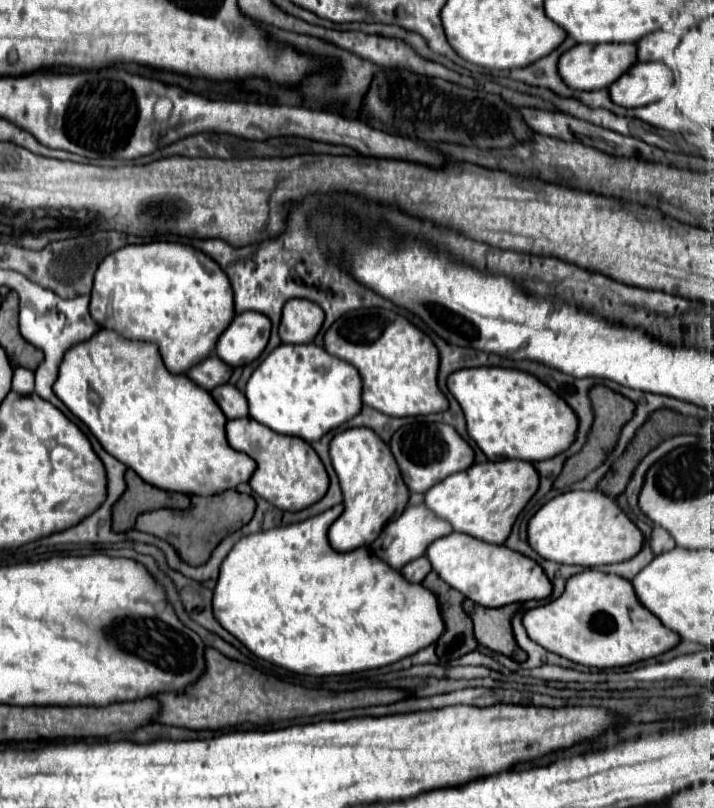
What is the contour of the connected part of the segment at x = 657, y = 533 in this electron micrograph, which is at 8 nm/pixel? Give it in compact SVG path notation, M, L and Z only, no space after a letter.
M654 527L652 537L650 537L650 547L652 547L652 553L654 553L654 555L660 555L660 553L666 553L666 551L674 549L676 543L674 543L674 539L668 535L668 531L664 531L662 527Z

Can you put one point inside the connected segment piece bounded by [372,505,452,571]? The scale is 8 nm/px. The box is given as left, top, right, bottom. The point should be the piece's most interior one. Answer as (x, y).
(406, 539)

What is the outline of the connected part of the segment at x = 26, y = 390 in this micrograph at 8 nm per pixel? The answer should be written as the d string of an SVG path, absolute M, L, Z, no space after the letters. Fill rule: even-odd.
M14 369L14 377L12 377L12 391L22 393L22 395L30 395L34 391L34 373L30 369Z

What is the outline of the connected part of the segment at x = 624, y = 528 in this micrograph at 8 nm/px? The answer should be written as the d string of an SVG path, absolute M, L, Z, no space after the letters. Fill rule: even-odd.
M568 491L556 495L544 503L536 515L528 521L528 545L544 559L562 563L562 565L580 565L580 567L598 567L606 563L622 563L634 557L642 547L640 529L622 513L622 509L610 497L600 491Z

